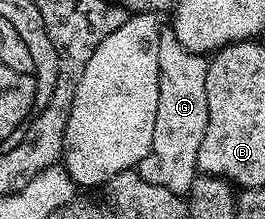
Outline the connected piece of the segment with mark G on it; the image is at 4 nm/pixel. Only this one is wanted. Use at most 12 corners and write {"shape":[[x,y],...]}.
{"shape":[[160,36],[152,148],[136,172],[186,196],[208,128],[207,59]]}

